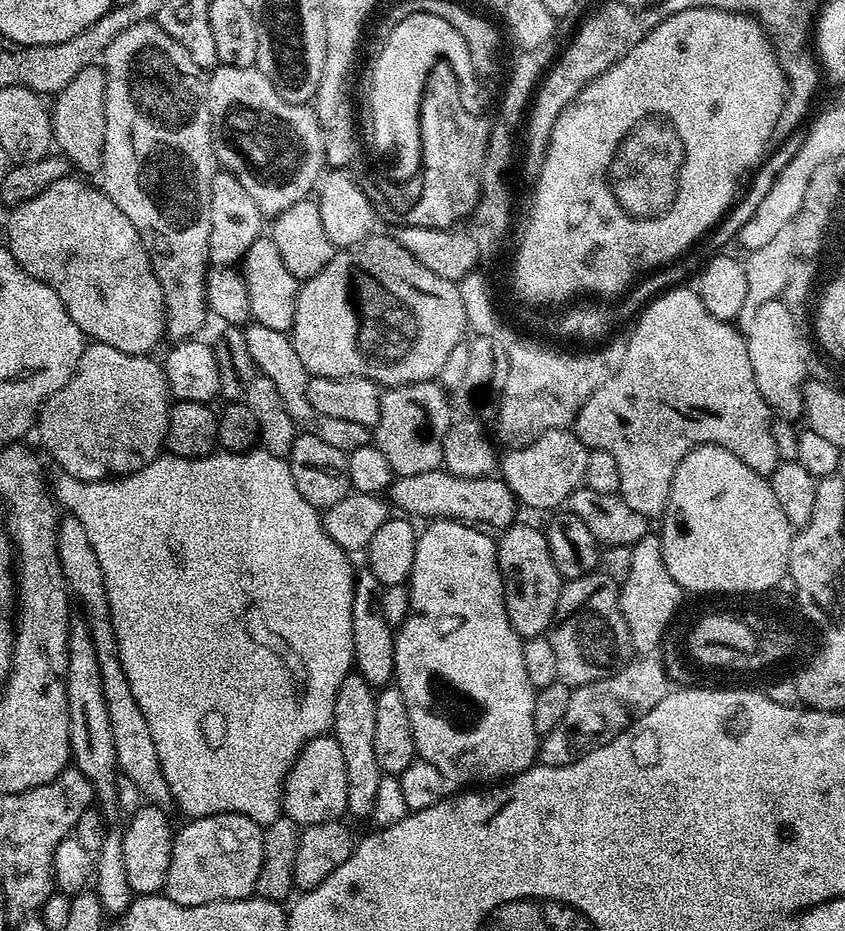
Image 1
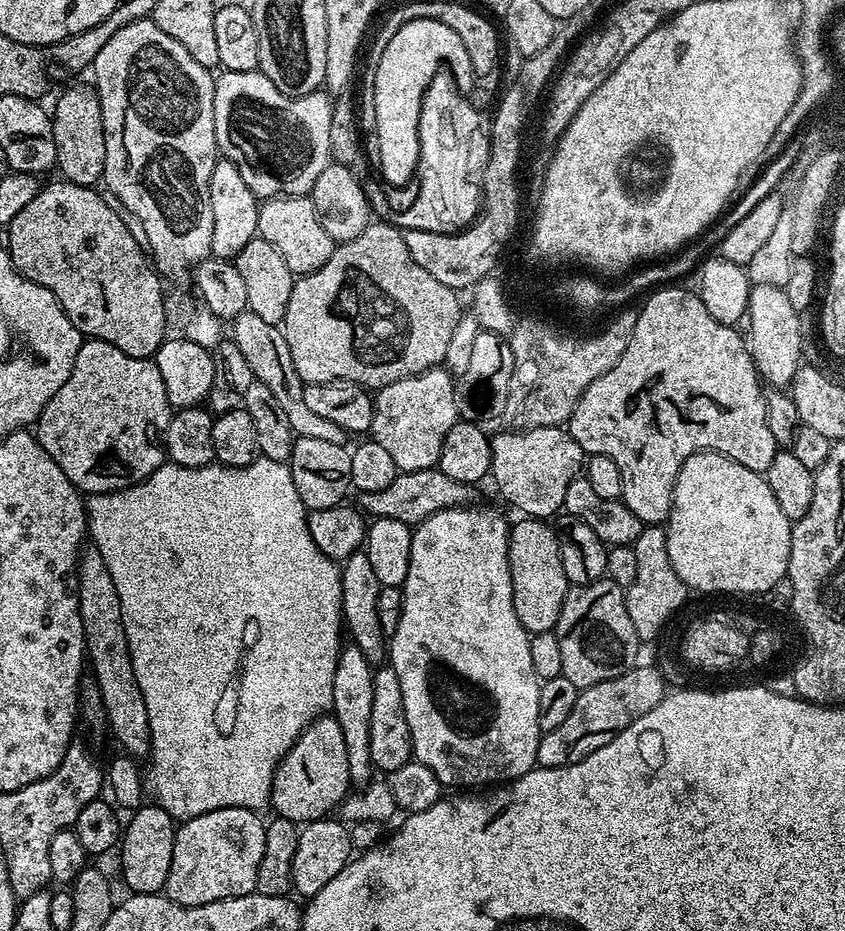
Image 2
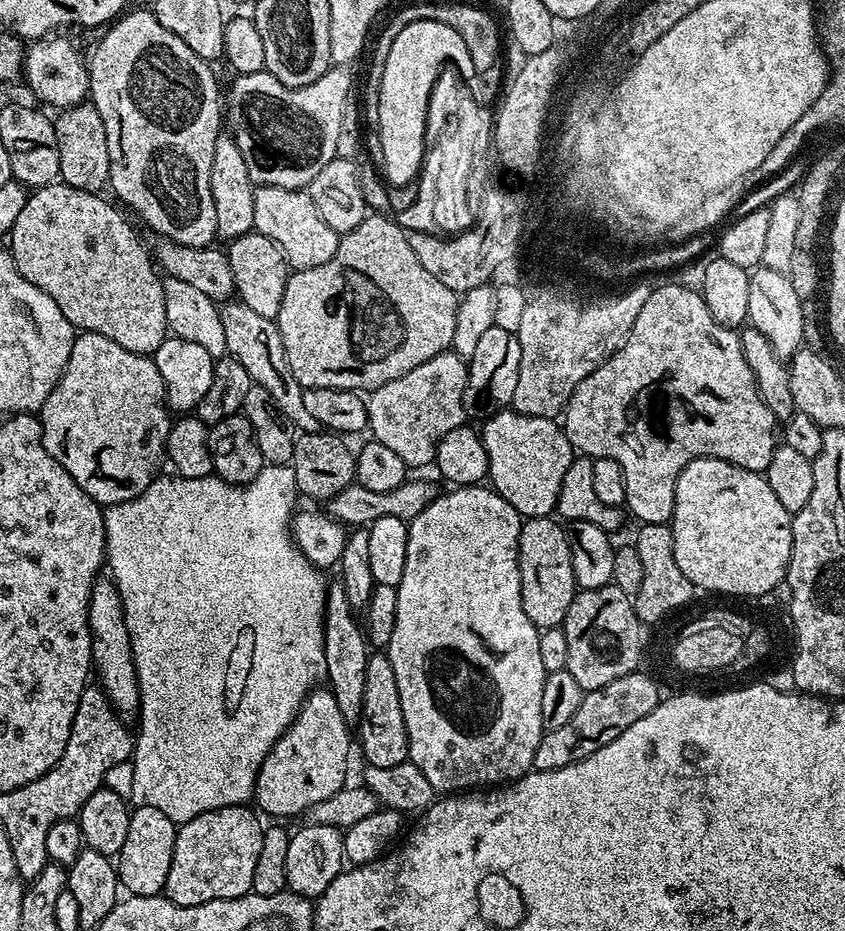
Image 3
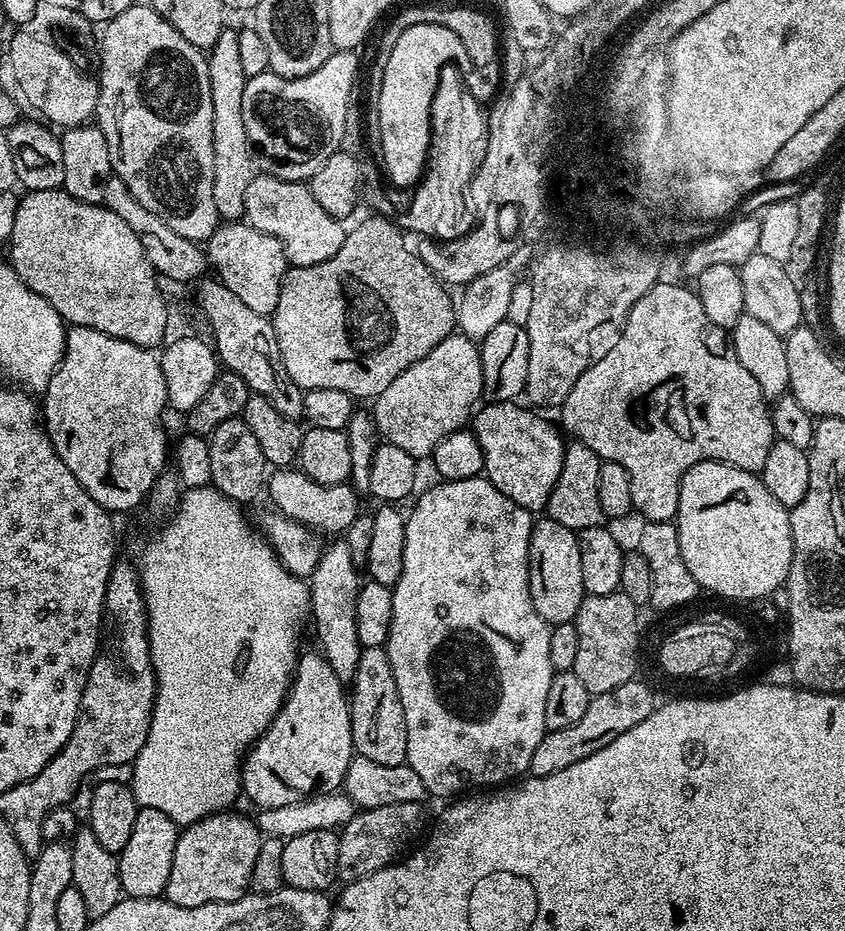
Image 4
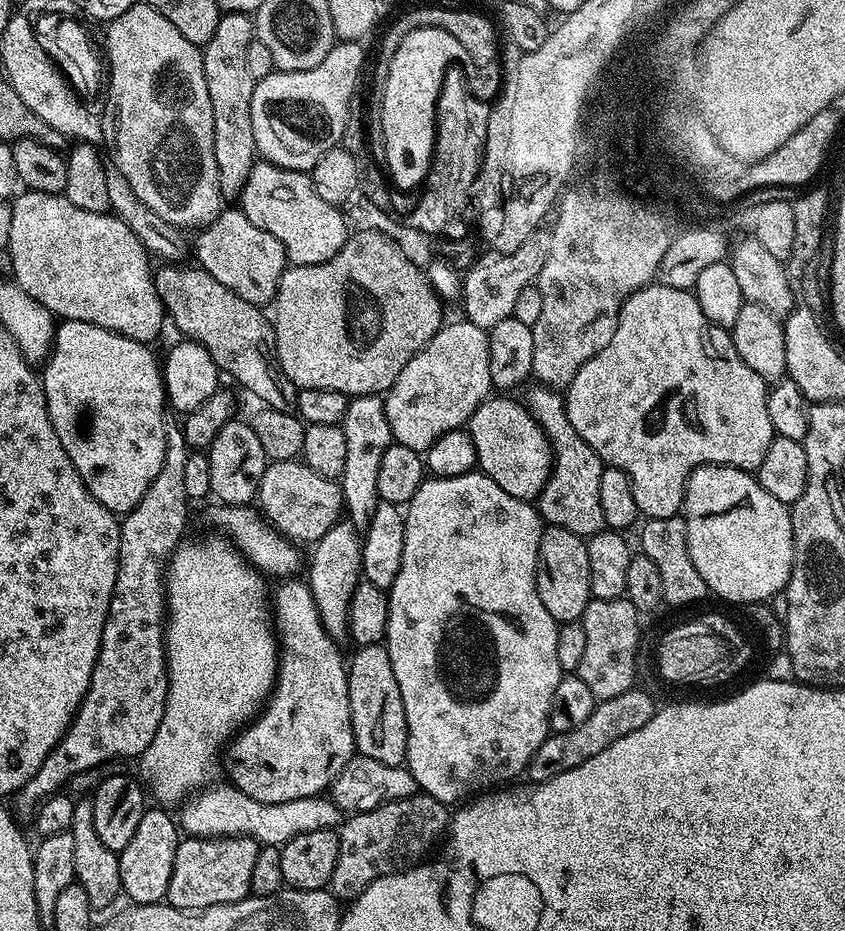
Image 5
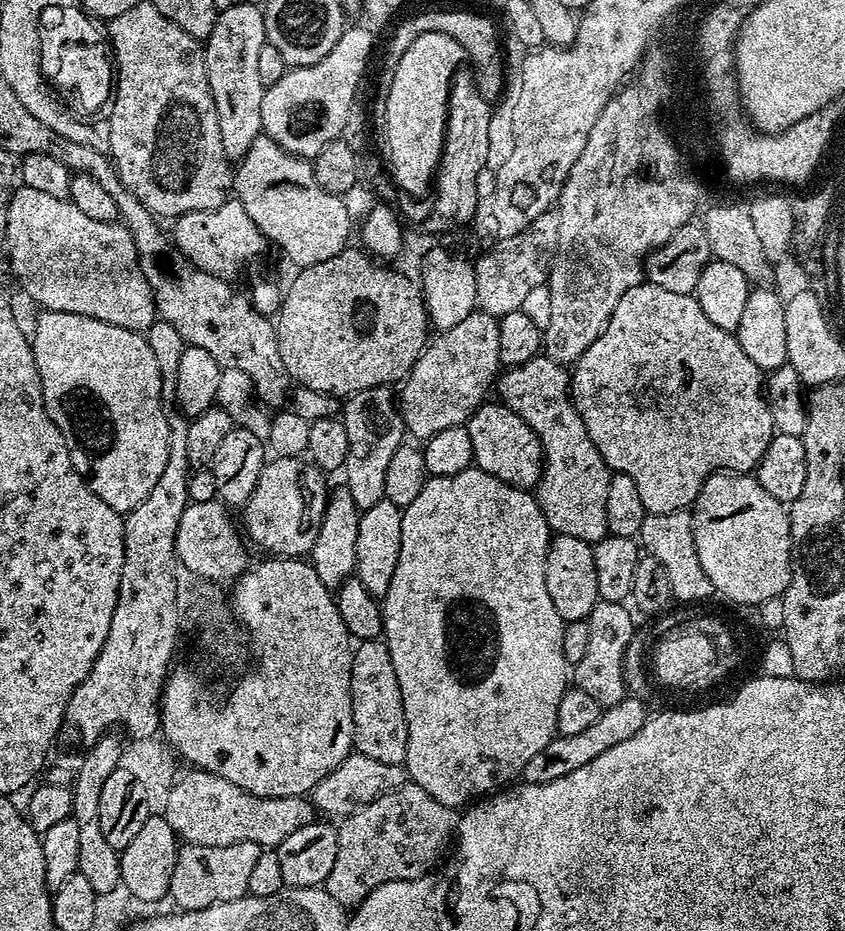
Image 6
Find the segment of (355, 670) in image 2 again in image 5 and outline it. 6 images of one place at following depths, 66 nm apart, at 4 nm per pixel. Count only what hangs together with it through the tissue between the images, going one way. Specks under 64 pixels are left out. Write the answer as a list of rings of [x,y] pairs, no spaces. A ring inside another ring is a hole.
[[[341,518],[334,526],[330,526],[330,530],[326,530],[326,534],[322,534],[320,540],[311,545],[312,557],[309,560],[307,557],[306,560],[306,572],[308,568],[306,583],[308,589],[312,591],[312,597],[318,606],[325,628],[328,629],[328,633],[333,640],[337,642],[343,641],[348,636],[350,598],[362,579],[360,571],[360,563],[362,562],[361,543],[361,535],[352,524],[352,521]]]

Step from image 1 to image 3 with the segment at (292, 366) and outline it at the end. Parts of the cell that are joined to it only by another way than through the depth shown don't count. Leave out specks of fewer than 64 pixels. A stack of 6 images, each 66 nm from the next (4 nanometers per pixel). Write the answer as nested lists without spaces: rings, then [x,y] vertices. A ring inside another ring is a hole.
[[[239,302],[225,303],[220,308],[220,316],[226,334],[227,355],[242,362],[242,367],[246,369],[246,374],[250,374],[252,382],[263,386],[270,398],[274,398],[274,406],[278,406],[278,410],[287,418],[293,429],[300,432],[321,431],[320,424],[314,422],[314,417],[302,402],[304,389],[301,388],[298,378],[290,374],[290,362],[286,362],[286,350],[276,329],[276,321],[262,318],[262,314]]]

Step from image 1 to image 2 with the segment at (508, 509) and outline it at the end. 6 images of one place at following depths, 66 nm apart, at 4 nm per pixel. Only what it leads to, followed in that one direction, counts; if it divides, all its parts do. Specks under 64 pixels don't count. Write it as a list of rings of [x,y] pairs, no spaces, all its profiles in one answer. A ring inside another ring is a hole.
[[[439,467],[413,472],[400,472],[390,486],[382,490],[359,493],[358,507],[361,512],[372,518],[398,518],[398,522],[406,522],[410,526],[421,524],[428,516],[438,514],[447,508],[459,508],[467,505],[474,492],[473,485],[454,482],[454,478],[446,478]]]

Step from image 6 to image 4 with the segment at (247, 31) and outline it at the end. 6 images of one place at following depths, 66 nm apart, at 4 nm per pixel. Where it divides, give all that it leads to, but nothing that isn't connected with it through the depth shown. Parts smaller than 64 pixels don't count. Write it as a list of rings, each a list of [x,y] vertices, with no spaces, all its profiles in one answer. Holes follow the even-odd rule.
[[[225,30],[206,56],[210,102],[214,102],[214,206],[224,222],[236,222],[245,215],[246,186],[258,174],[254,149],[246,138],[246,126],[242,126],[242,90],[248,77],[242,70],[242,62],[238,62],[236,37],[235,31]]]

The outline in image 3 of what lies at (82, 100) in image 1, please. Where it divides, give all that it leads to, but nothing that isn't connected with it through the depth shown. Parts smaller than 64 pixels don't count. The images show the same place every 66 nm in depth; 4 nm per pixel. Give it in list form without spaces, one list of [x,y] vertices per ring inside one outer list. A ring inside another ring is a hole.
[[[83,102],[63,109],[55,117],[54,123],[60,159],[60,180],[78,190],[103,193],[103,188],[109,187],[110,146],[106,146],[106,126],[102,122],[102,114],[98,114],[98,110],[90,102]]]

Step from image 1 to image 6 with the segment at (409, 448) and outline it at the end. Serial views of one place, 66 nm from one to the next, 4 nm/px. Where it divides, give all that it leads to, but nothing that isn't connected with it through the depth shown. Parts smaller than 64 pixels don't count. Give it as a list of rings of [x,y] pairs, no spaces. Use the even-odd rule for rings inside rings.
[[[475,310],[462,322],[449,329],[441,331],[435,339],[425,347],[424,352],[416,359],[416,365],[410,369],[402,381],[404,389],[398,392],[398,407],[400,418],[404,423],[404,431],[409,437],[417,436],[420,442],[429,440],[438,430],[450,430],[450,426],[467,425],[473,412],[485,403],[484,396],[493,391],[502,365],[498,354],[498,326],[497,317]]]

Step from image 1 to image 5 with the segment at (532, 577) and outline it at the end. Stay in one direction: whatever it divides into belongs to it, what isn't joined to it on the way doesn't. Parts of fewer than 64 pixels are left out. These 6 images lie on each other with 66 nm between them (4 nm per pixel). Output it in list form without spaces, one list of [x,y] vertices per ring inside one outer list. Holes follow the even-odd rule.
[[[545,527],[540,534],[538,546],[538,566],[536,567],[536,585],[538,586],[538,598],[542,598],[542,606],[550,610],[550,614],[558,622],[576,622],[581,619],[592,599],[590,590],[590,566],[588,565],[588,545],[585,537],[578,534],[570,534],[570,530]]]

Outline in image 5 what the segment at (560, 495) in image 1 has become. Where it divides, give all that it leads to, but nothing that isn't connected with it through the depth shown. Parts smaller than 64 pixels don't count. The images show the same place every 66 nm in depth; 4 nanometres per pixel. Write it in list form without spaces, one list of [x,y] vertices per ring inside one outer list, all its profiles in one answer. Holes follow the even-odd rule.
[[[489,395],[488,399],[483,400],[468,419],[466,431],[474,442],[479,471],[494,478],[494,482],[498,482],[498,486],[502,486],[502,490],[506,490],[506,494],[519,500],[532,502],[539,497],[552,473],[552,442],[542,430],[542,426],[538,426],[538,422],[528,412],[527,407],[521,401],[519,404],[518,401],[511,400],[508,396],[511,395]]]

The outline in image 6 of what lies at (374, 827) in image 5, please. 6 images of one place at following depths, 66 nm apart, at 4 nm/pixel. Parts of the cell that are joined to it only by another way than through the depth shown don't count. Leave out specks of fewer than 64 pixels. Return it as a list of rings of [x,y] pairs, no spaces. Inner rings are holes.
[[[409,782],[390,794],[382,794],[374,802],[363,804],[352,815],[343,817],[338,828],[338,858],[334,858],[334,870],[330,870],[322,886],[334,902],[346,910],[355,909],[357,904],[386,882],[413,880],[433,871],[441,863],[440,855],[444,847],[453,843],[457,823],[457,809],[438,802],[438,798],[430,798],[430,794],[426,794],[426,790],[417,784]]]

